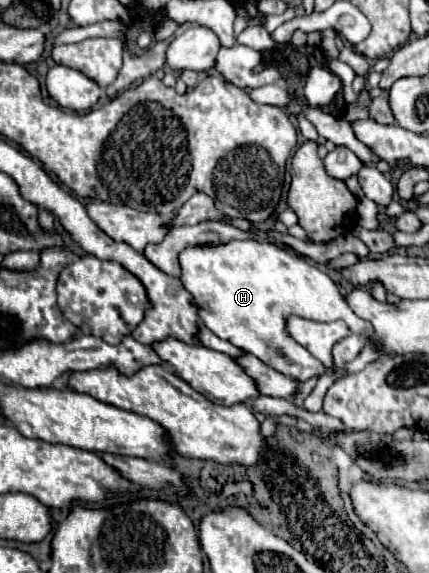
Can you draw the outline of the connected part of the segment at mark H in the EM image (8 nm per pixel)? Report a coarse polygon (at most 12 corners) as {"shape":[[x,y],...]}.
{"shape":[[272,242],[180,252],[206,328],[284,376],[332,372],[286,334],[292,314],[372,326],[316,264]]}

